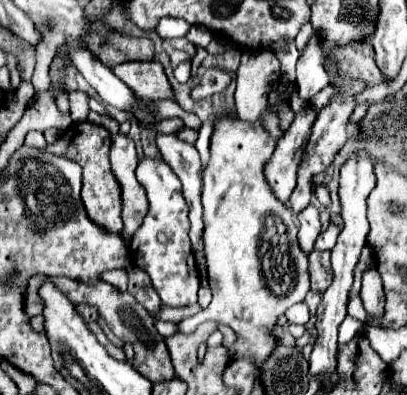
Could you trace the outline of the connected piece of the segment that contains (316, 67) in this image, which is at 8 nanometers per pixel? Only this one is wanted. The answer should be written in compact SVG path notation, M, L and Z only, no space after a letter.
M311 35L309 43L303 49L303 55L297 63L297 89L303 99L311 99L317 95L325 85L331 83L331 77L323 69L325 55L319 55L319 39Z

